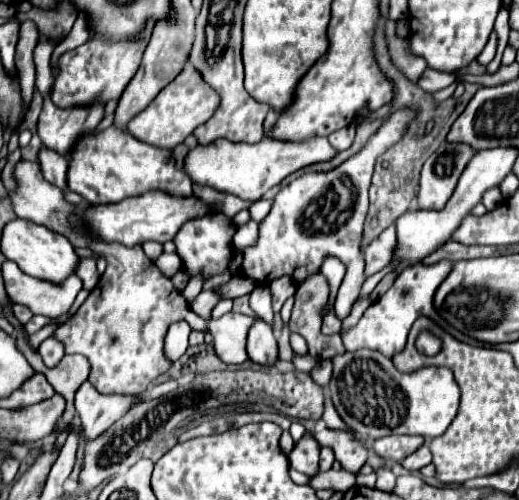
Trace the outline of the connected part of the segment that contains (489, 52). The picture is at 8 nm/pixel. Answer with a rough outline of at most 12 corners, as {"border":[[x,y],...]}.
{"border":[[493,30],[477,57],[482,65],[488,65],[497,49],[497,34]]}

